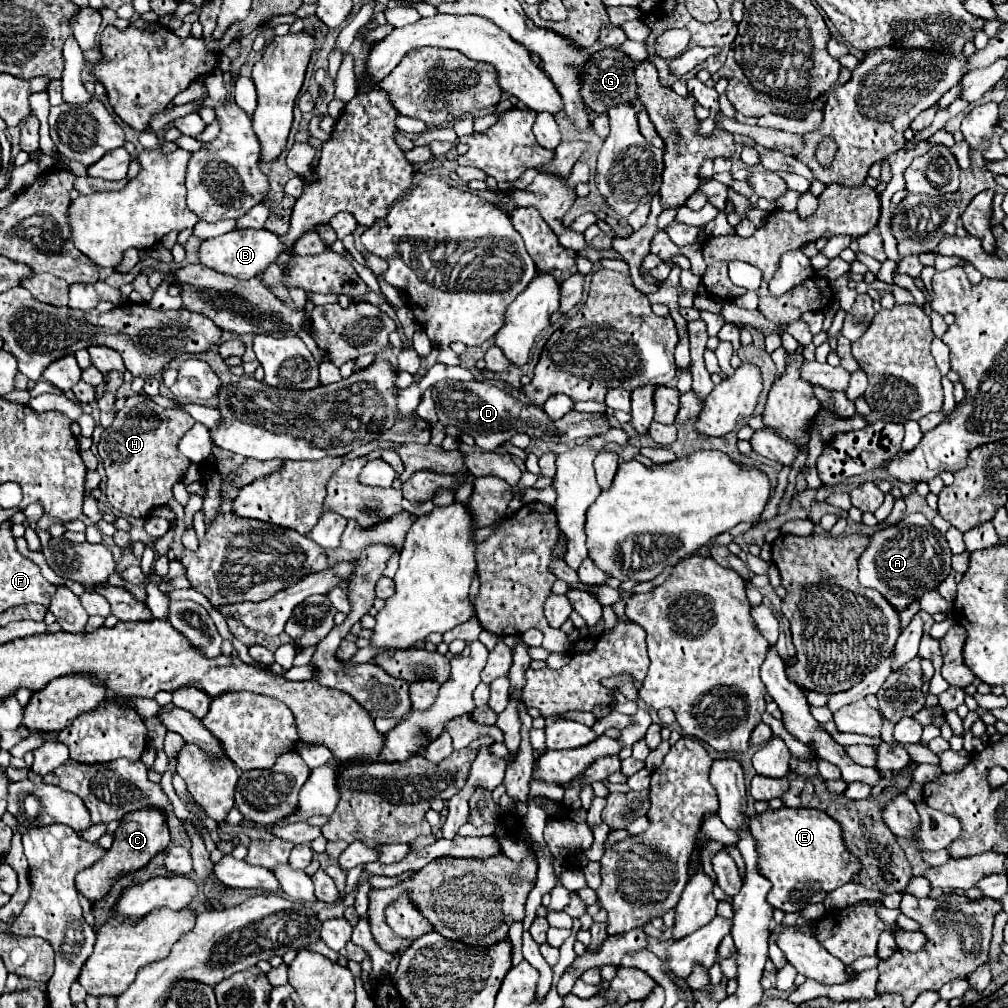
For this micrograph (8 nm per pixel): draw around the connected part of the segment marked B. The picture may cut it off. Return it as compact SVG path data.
M247 228L247 230L233 230L223 236L203 240L203 244L199 246L199 260L203 266L213 268L221 274L249 280L253 276L259 276L283 250L285 250L283 242L273 232L269 232L265 228L263 230Z

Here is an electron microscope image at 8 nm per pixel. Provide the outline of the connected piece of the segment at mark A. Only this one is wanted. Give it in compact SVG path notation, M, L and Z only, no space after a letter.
M909 514L899 524L869 536L869 546L859 558L859 582L879 590L897 612L903 612L925 592L939 588L953 570L951 556L947 538L923 514Z

